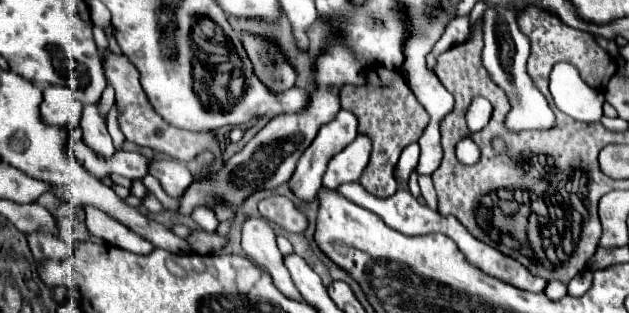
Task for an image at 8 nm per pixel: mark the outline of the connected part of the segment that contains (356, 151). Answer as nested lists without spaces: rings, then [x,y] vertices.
[[[358,136],[352,144],[348,144],[342,152],[338,152],[324,174],[324,186],[336,190],[342,182],[354,182],[360,178],[370,158],[370,140],[366,136]]]

